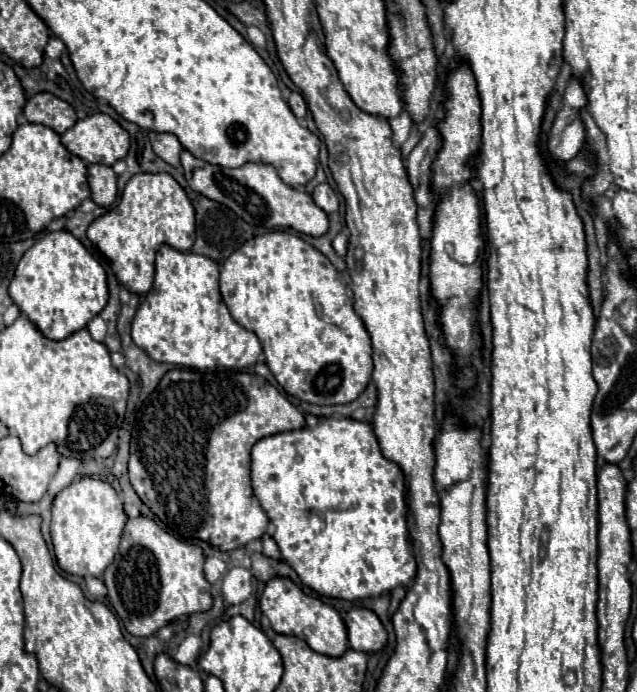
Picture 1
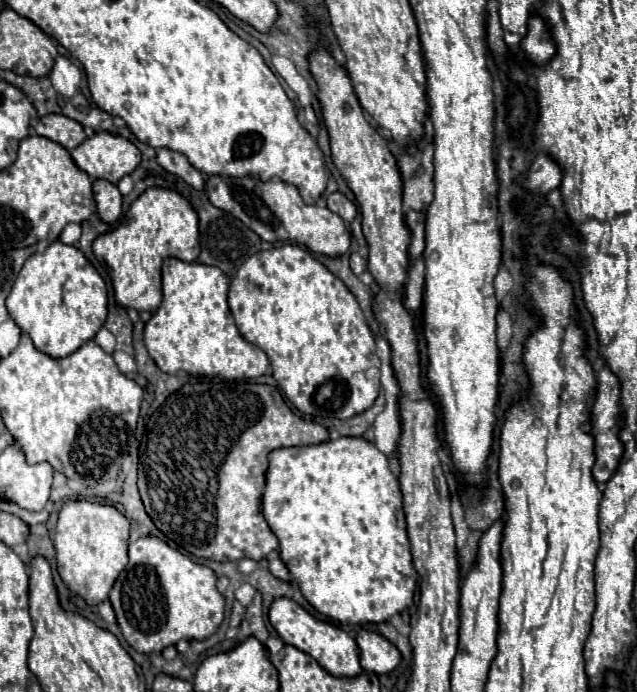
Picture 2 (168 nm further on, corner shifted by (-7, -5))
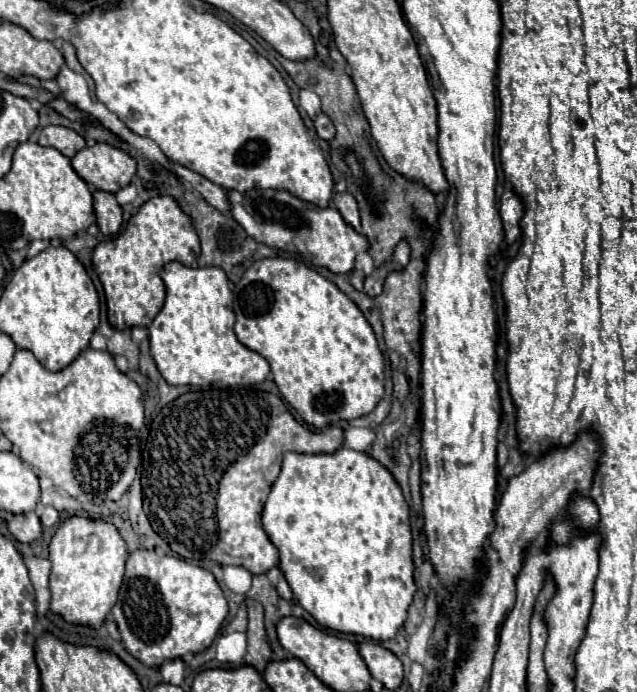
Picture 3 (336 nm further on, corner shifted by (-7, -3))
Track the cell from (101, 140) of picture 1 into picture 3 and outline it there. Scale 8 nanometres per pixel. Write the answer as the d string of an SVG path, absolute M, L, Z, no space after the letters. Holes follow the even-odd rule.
M95 143L93 147L81 149L71 159L71 165L73 165L73 169L77 171L77 175L83 181L87 181L89 185L93 185L97 189L109 191L109 193L117 193L121 187L125 187L131 181L131 177L135 175L135 171L137 171L137 161L127 151L123 151L119 147L113 147L109 143Z

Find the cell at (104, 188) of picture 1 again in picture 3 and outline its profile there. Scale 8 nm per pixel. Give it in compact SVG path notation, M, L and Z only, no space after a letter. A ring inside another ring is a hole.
M95 191L93 201L95 201L95 215L97 215L99 231L103 235L117 235L123 219L121 219L121 207L115 195L109 191Z

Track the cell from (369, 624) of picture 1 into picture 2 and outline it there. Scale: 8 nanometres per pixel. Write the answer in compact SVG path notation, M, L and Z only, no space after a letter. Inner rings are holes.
M361 629L357 633L357 645L363 671L375 675L389 675L401 663L401 653L397 651L397 647L379 633Z

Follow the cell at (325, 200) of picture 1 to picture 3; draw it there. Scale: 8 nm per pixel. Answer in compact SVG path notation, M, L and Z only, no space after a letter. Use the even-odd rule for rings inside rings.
M335 193L333 205L339 209L343 219L359 231L359 227L361 227L359 225L359 209L357 209L357 201L353 199L353 195L351 193Z

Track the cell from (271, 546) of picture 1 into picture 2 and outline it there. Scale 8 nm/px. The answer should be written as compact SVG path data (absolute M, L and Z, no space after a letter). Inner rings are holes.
M271 555L271 557L269 557L269 571L271 571L279 581L291 581L291 575L289 575L285 563L283 563L277 555Z

